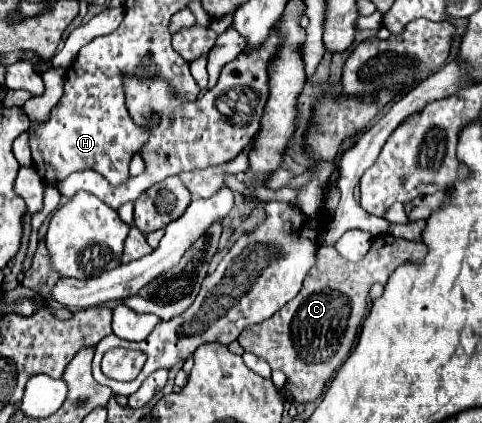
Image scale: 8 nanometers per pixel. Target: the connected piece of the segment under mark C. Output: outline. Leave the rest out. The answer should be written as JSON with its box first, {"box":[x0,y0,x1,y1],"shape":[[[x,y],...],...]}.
{"box":[238,234,424,402],"shape":[[[390,234],[376,236],[370,252],[360,262],[348,262],[336,248],[322,246],[318,250],[318,264],[308,272],[298,296],[270,320],[246,328],[238,336],[238,342],[246,352],[266,358],[272,370],[282,370],[286,374],[288,384],[294,384],[294,392],[290,392],[292,402],[314,402],[352,350],[358,326],[368,312],[368,292],[372,284],[386,284],[394,268],[406,260],[418,262],[424,254],[424,244],[394,238]]]}

